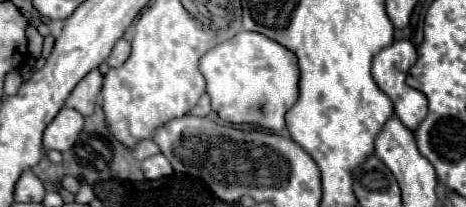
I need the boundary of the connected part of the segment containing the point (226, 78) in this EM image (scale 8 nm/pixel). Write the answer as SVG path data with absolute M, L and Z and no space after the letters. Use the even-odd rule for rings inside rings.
M239 32L231 40L209 50L199 70L207 80L207 94L211 96L211 108L233 124L257 124L267 130L279 132L285 126L285 112L297 100L297 58L289 54L281 44L265 38L257 32Z

